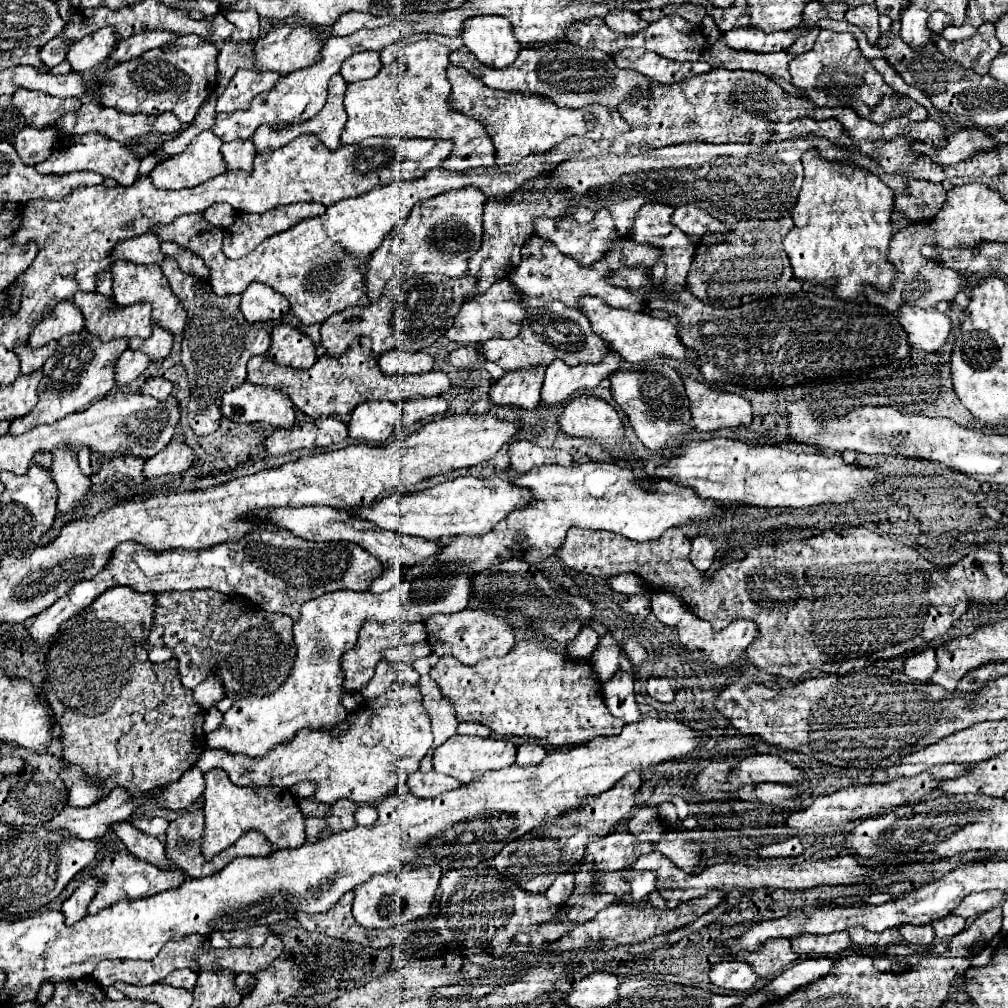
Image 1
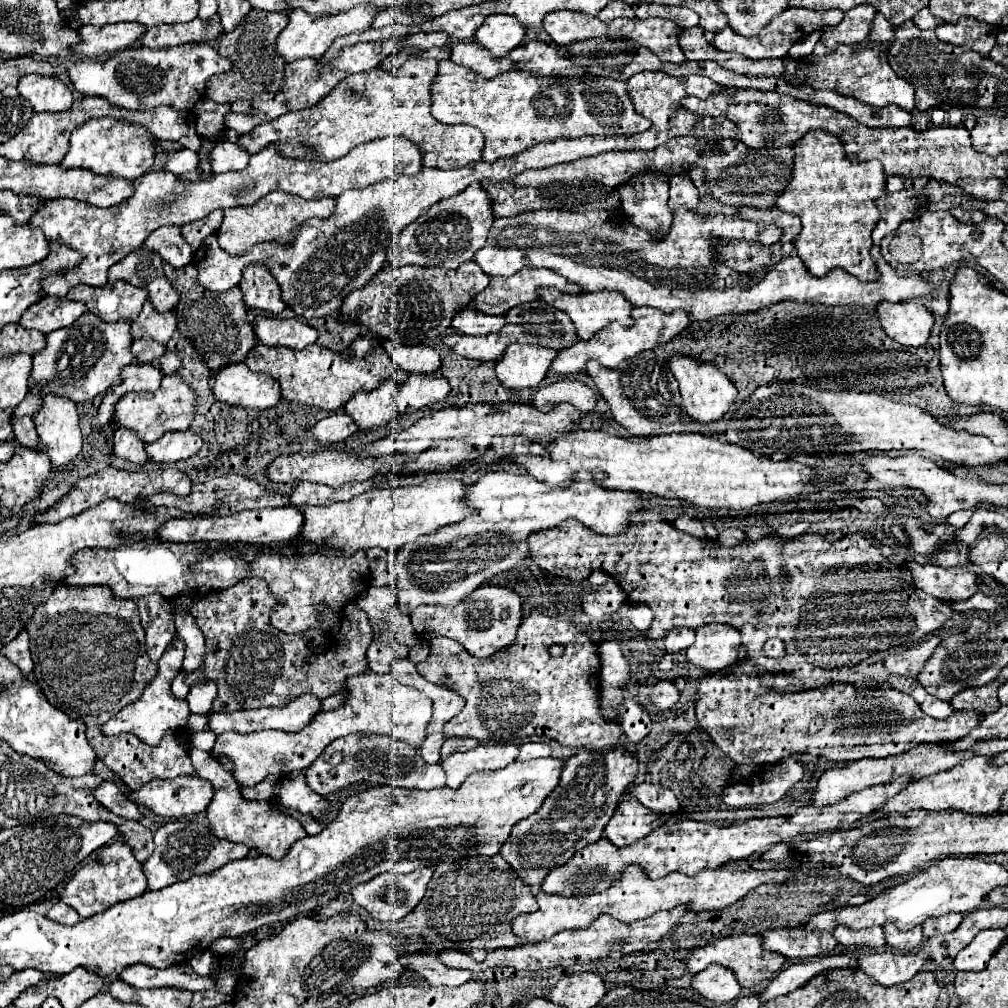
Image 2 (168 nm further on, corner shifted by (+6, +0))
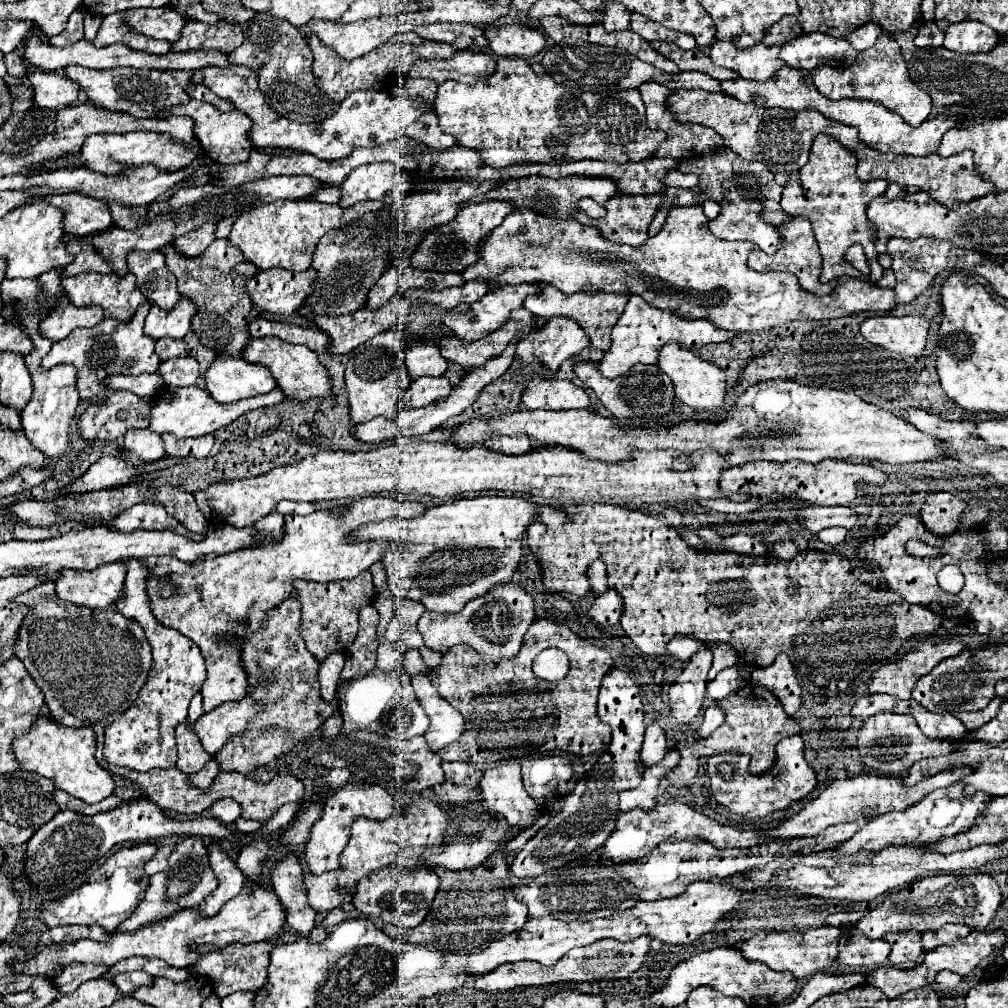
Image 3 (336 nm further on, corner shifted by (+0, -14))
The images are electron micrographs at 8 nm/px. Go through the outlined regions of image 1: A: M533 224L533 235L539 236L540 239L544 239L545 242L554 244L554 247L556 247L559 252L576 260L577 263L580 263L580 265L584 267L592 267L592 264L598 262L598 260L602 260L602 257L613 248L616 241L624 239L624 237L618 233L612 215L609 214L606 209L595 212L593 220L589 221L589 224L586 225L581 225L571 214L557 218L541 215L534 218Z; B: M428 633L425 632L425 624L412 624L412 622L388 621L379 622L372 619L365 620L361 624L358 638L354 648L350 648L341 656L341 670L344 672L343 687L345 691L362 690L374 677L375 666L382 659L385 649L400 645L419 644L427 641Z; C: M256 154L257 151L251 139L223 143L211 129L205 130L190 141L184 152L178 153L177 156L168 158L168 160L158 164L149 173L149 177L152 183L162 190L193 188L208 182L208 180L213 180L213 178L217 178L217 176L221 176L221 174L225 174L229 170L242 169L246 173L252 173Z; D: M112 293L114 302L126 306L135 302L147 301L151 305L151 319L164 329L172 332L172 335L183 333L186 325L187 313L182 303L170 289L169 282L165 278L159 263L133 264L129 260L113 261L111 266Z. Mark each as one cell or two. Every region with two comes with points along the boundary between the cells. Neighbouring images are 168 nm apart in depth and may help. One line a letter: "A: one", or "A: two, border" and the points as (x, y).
A: one
B: one
C: two, border (222, 142), (220, 153), (226, 162), (228, 170)
D: one

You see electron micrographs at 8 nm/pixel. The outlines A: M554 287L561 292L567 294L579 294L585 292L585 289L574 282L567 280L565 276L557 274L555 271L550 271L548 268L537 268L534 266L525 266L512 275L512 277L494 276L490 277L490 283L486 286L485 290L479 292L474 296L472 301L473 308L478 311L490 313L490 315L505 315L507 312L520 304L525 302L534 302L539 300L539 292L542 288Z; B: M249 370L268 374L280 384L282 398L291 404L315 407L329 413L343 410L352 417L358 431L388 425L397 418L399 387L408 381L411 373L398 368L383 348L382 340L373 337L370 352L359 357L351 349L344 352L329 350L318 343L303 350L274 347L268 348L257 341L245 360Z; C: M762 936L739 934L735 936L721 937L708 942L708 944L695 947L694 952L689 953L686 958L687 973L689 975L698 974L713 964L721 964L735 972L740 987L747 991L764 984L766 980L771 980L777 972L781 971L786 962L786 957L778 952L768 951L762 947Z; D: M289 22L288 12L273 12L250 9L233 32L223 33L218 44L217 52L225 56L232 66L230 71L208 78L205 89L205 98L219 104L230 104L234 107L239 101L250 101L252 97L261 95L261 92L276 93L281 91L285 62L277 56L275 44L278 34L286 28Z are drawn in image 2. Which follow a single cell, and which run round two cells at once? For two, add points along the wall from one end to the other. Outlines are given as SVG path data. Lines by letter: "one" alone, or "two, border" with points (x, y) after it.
A: one
B: two, border (398, 387), (392, 379), (386, 379), (370, 391), (355, 393), (342, 409)
C: one
D: one

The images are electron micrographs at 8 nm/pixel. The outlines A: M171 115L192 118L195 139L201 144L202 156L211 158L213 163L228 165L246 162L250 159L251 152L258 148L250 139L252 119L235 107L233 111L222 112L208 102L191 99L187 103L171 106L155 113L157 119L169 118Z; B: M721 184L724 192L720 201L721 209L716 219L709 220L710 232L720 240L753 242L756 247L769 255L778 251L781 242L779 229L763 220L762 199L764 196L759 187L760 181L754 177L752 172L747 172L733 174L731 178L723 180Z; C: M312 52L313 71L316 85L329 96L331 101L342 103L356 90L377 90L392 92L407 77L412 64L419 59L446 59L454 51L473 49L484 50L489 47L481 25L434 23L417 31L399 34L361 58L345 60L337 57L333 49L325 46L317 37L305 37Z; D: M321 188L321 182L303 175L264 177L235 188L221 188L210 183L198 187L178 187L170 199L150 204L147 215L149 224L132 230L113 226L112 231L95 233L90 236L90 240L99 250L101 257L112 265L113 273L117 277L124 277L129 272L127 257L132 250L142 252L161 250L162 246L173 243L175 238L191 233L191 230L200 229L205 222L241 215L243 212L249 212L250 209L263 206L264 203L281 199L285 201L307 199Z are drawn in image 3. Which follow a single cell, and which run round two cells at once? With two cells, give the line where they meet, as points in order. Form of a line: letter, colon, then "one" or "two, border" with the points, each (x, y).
A: one
B: one
C: two, border (417, 30), (421, 37), (448, 43), (455, 50)
D: one

